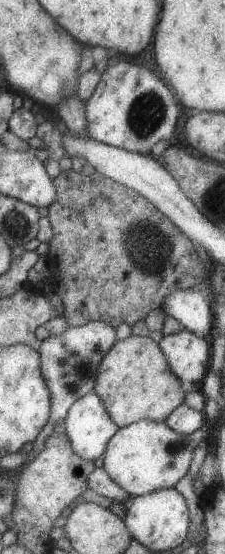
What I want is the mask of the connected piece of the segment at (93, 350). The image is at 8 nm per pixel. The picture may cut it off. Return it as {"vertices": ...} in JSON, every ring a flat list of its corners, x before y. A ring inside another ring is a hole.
{"vertices":[[88,321,78,326,70,326,62,335,42,340,39,348,41,372,50,390,51,414,48,423,35,439,33,447,36,452,43,450,46,440,54,433,54,426,66,419,72,404,95,391,98,366,114,343,116,343,116,328,103,321]]}

